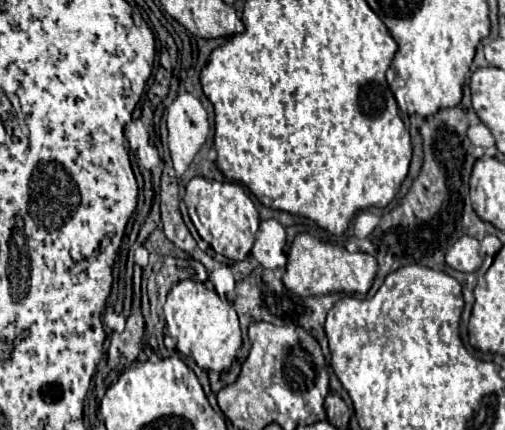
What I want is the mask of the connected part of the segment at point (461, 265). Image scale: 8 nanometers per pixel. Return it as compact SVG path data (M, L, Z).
M473 236L459 238L451 250L445 256L447 264L461 272L475 272L481 266L481 254L479 254L479 240Z

